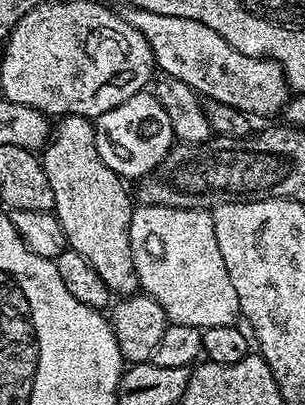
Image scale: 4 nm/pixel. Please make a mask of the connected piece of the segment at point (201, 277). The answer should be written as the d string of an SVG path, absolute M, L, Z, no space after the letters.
M148 205L135 208L130 220L130 242L139 286L166 308L167 318L173 324L191 325L203 330L208 327L232 325L239 320L236 287L232 287L232 279L228 279L228 267L216 243L214 218L205 208L177 209L174 206Z

